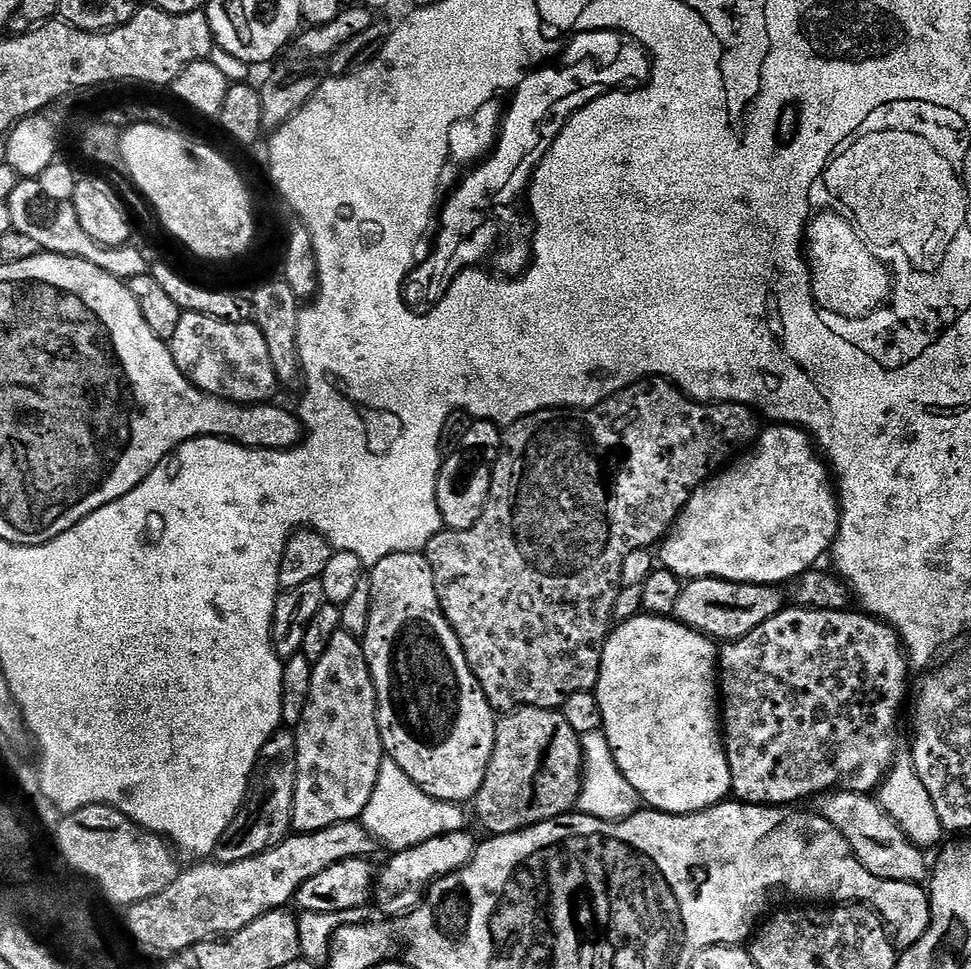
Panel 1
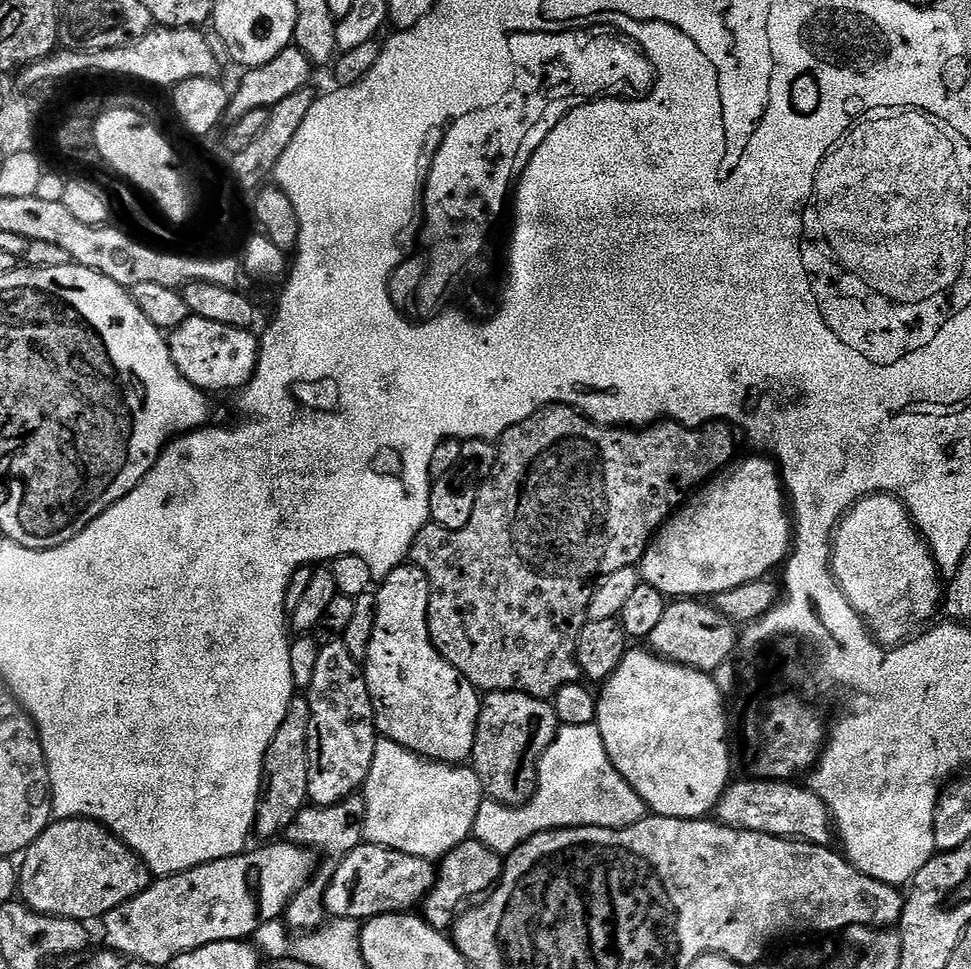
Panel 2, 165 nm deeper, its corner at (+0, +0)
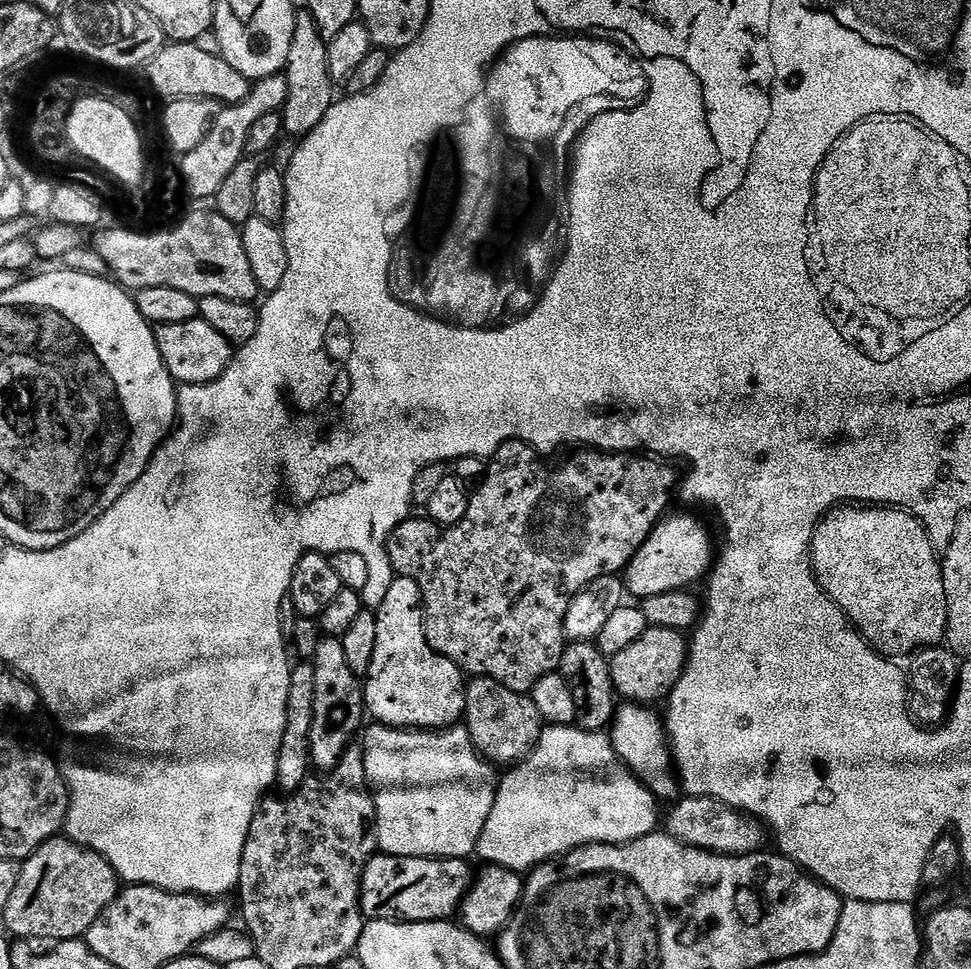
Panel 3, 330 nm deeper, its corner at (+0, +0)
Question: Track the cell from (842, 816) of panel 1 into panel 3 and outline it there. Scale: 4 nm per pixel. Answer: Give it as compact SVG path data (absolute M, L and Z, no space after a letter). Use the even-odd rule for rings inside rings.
M685 795L669 808L672 809L668 812L666 831L669 836L673 836L683 844L707 852L716 852L720 856L745 856L765 851L767 844L764 843L769 843L770 833L765 825L754 816L747 816L737 808L726 806L721 800L709 796Z

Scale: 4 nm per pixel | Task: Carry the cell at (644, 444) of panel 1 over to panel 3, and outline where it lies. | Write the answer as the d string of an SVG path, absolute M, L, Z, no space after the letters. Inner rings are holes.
M509 440L487 461L486 475L479 481L477 492L473 491L468 498L468 509L466 518L462 518L460 524L455 524L452 528L442 528L435 524L433 520L421 518L409 518L404 520L388 536L388 562L392 566L392 571L396 576L405 576L414 582L422 590L424 599L424 629L426 630L426 642L439 656L450 658L460 667L461 672L472 678L483 678L493 680L506 690L515 692L531 693L534 685L546 674L557 671L562 662L562 654L566 647L566 637L564 635L564 619L566 610L570 610L570 602L573 597L579 595L584 588L590 586L595 579L604 575L617 575L623 573L634 554L650 538L650 534L656 529L657 524L665 519L669 511L668 503L672 500L672 492L678 488L678 472L671 463L661 462L656 458L643 460L640 454L605 454L599 450L580 450L577 456L569 458L565 464L560 464L557 468L547 468L543 464L536 449L529 444L524 444L520 440Z

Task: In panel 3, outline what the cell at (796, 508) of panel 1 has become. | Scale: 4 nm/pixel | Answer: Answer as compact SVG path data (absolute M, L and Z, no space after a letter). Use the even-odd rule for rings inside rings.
M672 516L660 521L656 529L642 542L638 554L622 573L627 595L643 598L691 589L705 579L714 567L714 544L708 528L696 516Z

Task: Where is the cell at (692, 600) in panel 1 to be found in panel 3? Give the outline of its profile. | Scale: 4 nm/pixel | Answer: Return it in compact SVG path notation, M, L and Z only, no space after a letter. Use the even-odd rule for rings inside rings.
M648 627L646 634L638 638L622 654L611 657L613 690L621 701L641 706L655 705L655 700L667 701L674 686L682 678L688 665L689 641L678 630Z

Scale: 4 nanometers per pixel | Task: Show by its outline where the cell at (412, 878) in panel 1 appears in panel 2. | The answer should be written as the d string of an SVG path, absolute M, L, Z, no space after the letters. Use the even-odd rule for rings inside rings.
M475 838L463 840L458 846L454 846L454 850L450 850L439 861L436 881L422 905L422 919L434 930L447 933L465 905L491 892L500 883L500 879L504 877L504 861L505 857L501 853L490 850L490 846Z

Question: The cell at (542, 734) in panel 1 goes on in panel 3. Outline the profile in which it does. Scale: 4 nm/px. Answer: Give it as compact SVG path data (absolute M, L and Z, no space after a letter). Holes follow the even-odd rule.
M483 678L473 679L467 685L462 720L477 752L496 766L515 766L526 759L535 750L540 734L546 727L531 695L506 690L506 686Z

